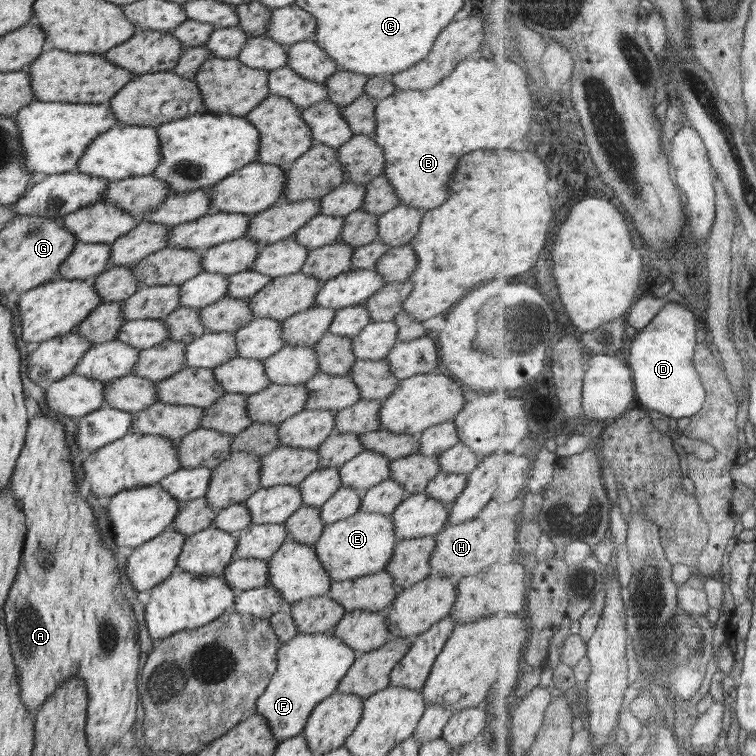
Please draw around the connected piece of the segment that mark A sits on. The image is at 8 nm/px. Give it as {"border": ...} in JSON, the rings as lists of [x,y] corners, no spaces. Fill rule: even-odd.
{"border":[[[41,412],[34,417],[30,417],[28,423],[26,440],[22,452],[16,461],[14,472],[11,476],[11,495],[19,502],[23,516],[25,516],[26,534],[25,543],[22,551],[22,564],[20,570],[16,574],[13,587],[10,589],[8,600],[4,603],[2,615],[5,620],[5,625],[10,636],[10,648],[12,651],[12,659],[14,659],[14,667],[17,670],[19,695],[22,696],[22,702],[26,704],[26,708],[30,712],[38,710],[46,699],[58,688],[60,685],[70,681],[73,676],[77,675],[80,679],[84,679],[86,683],[86,690],[88,693],[87,702],[87,723],[85,724],[85,733],[90,749],[100,748],[100,750],[110,750],[119,740],[128,734],[132,724],[136,720],[136,704],[138,704],[140,691],[138,690],[138,667],[140,666],[140,647],[138,643],[138,629],[136,626],[136,619],[132,605],[128,603],[126,597],[122,593],[120,586],[120,568],[121,557],[114,556],[110,549],[104,547],[102,543],[102,535],[98,533],[96,526],[96,517],[92,507],[94,503],[90,500],[89,495],[85,490],[85,485],[78,485],[74,480],[74,470],[72,463],[70,463],[70,449],[66,443],[66,434],[64,433],[64,425],[59,421],[54,421],[50,417],[46,417]]]}

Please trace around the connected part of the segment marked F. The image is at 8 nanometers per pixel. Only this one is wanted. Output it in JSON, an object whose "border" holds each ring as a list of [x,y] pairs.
{"border":[[[332,631],[298,633],[277,650],[278,666],[268,687],[256,701],[257,712],[270,725],[278,741],[298,736],[310,717],[312,709],[329,698],[355,662],[357,653],[336,638]]]}

